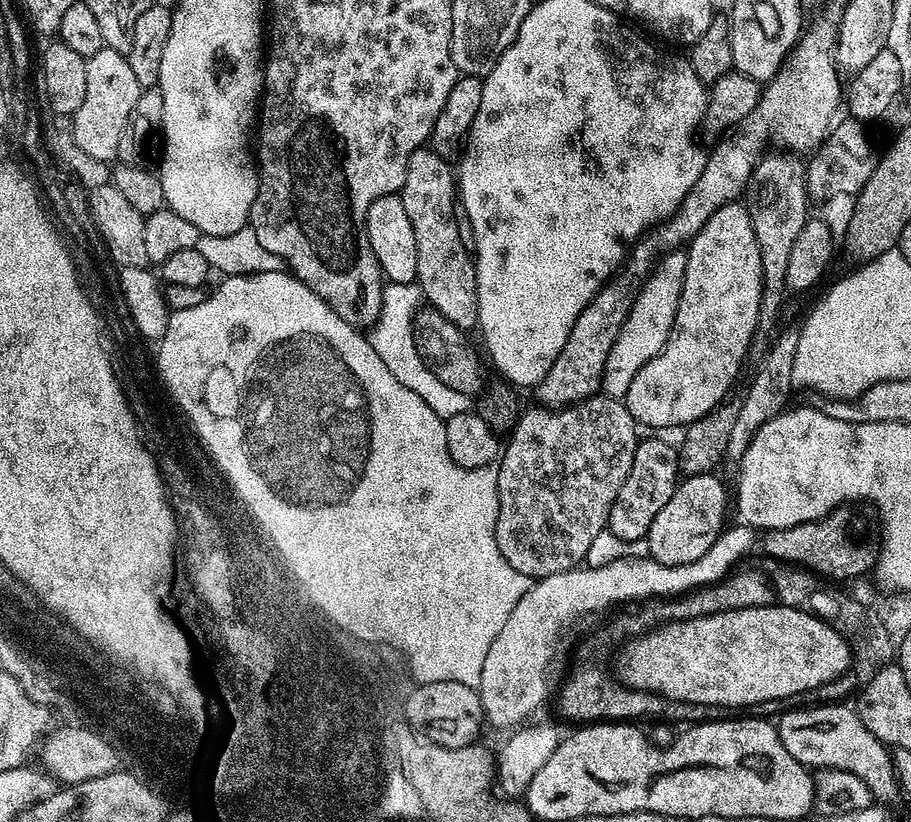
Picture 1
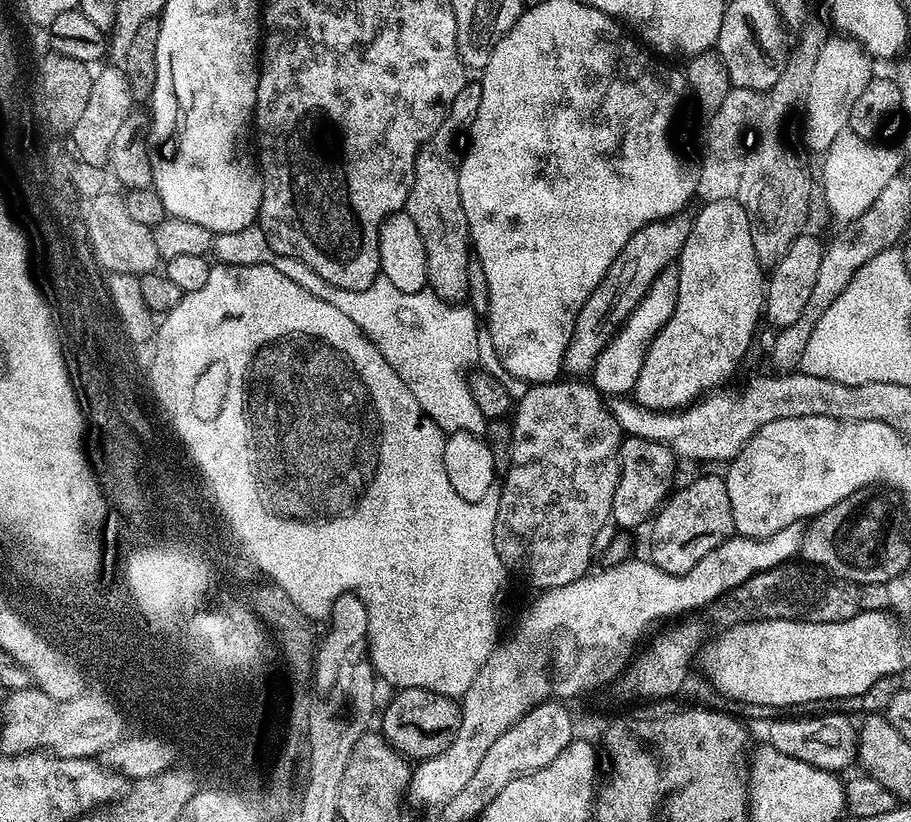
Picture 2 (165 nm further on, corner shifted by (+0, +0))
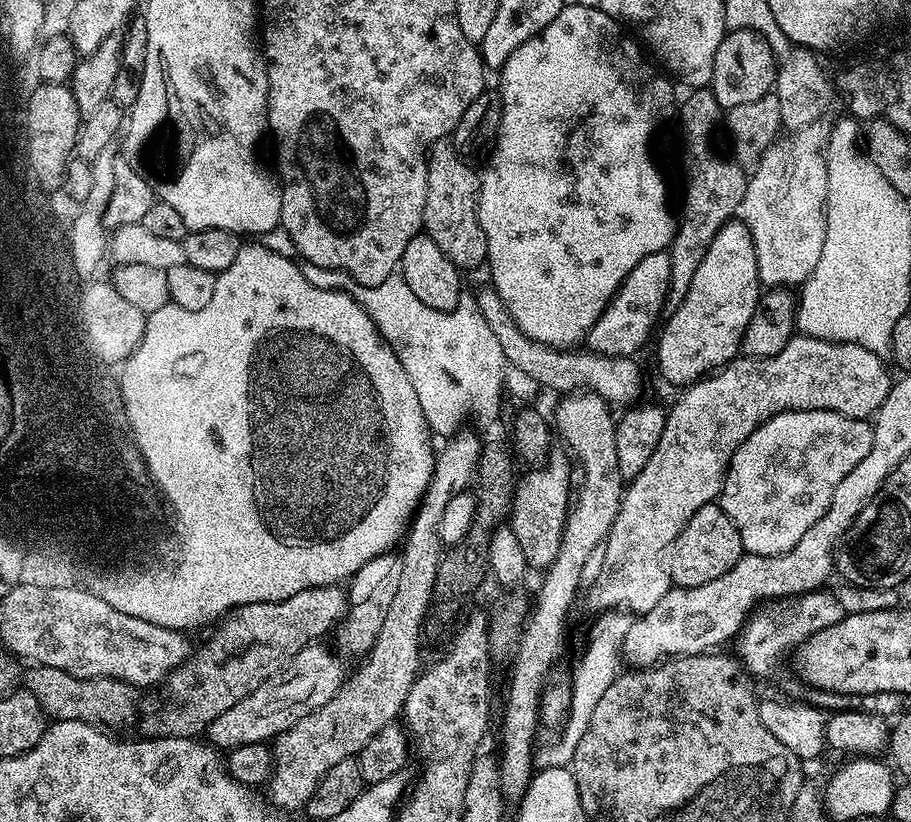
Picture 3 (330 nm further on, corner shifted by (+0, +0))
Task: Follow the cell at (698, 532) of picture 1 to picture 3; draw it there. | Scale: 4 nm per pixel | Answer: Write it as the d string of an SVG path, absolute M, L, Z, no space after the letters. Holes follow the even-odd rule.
M713 502L698 510L698 514L694 514L690 522L686 522L682 534L678 534L678 538L672 543L668 573L677 588L702 586L706 582L714 582L716 578L722 578L743 555L745 550L742 546L742 538L734 522L730 522L728 515L720 509L719 503Z

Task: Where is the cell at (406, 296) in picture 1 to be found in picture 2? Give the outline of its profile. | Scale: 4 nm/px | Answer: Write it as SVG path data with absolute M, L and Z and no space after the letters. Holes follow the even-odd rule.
M259 223L246 226L246 230L215 233L211 255L219 263L230 266L269 264L278 270L278 274L286 274L290 282L298 282L302 290L310 290L314 298L330 302L330 306L342 310L342 314L346 314L346 318L350 318L354 326L374 342L382 358L394 366L394 374L406 382L406 390L418 398L418 406L422 406L426 415L444 433L466 431L478 437L485 435L486 421L474 400L470 379L477 367L475 364L480 360L482 332L476 329L476 316L467 308L467 303L449 302L431 290L398 290L398 286L390 283L390 278L382 275L366 286L366 290L342 290L326 282L322 274L314 274L306 262L274 251Z

